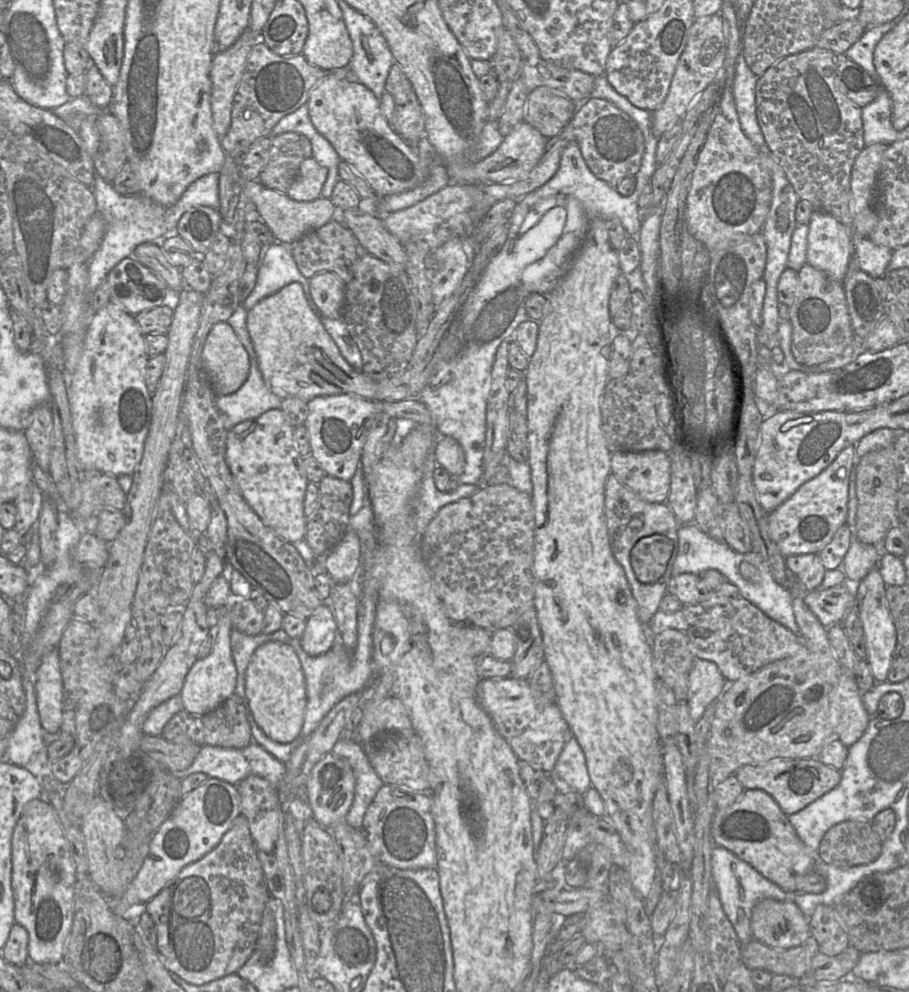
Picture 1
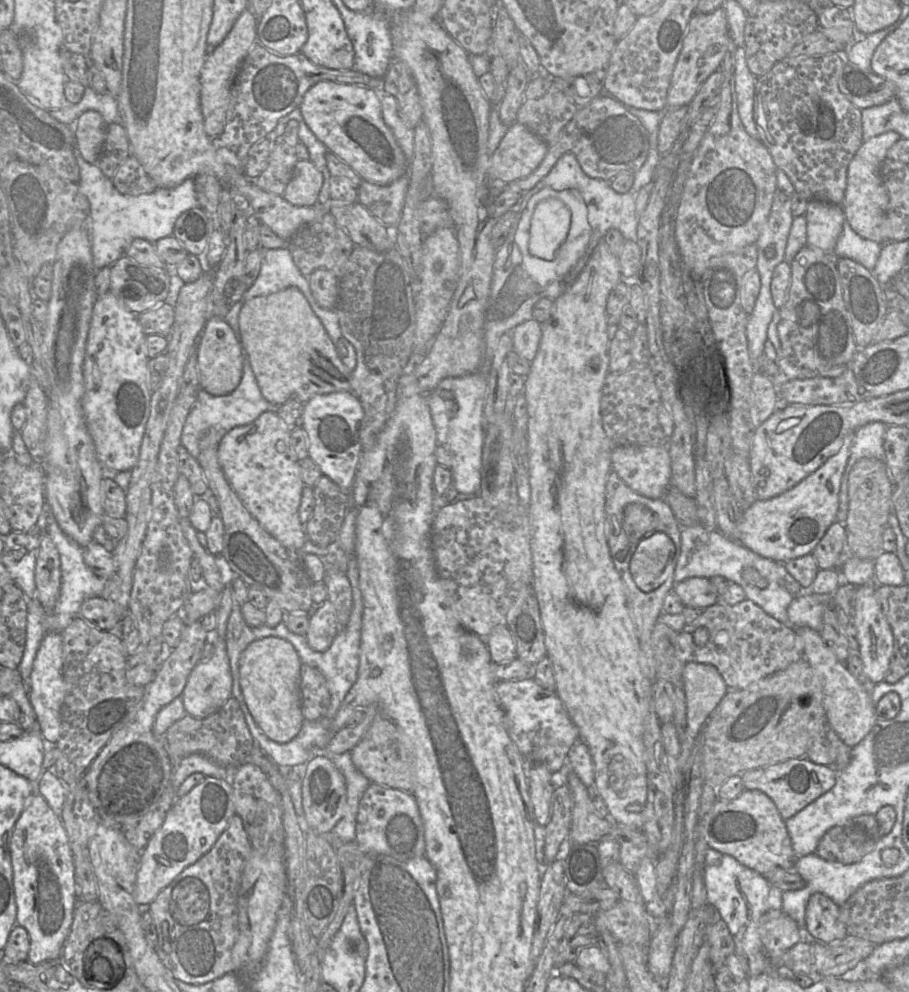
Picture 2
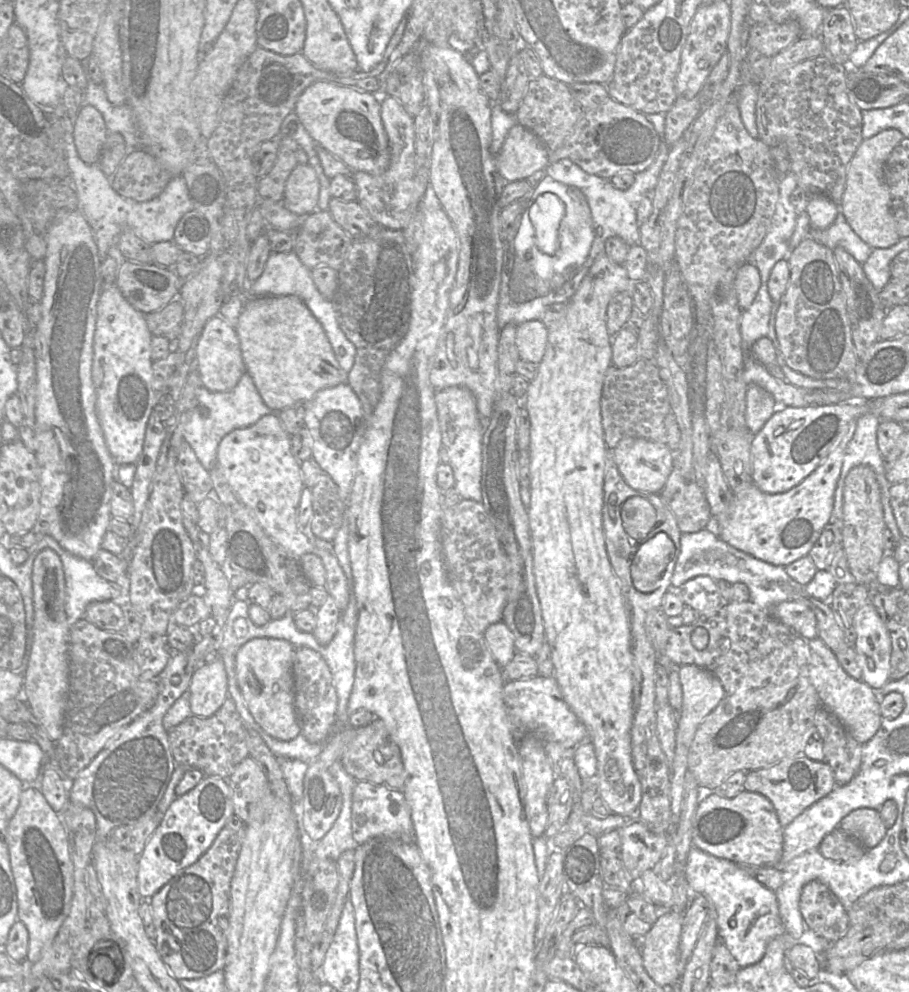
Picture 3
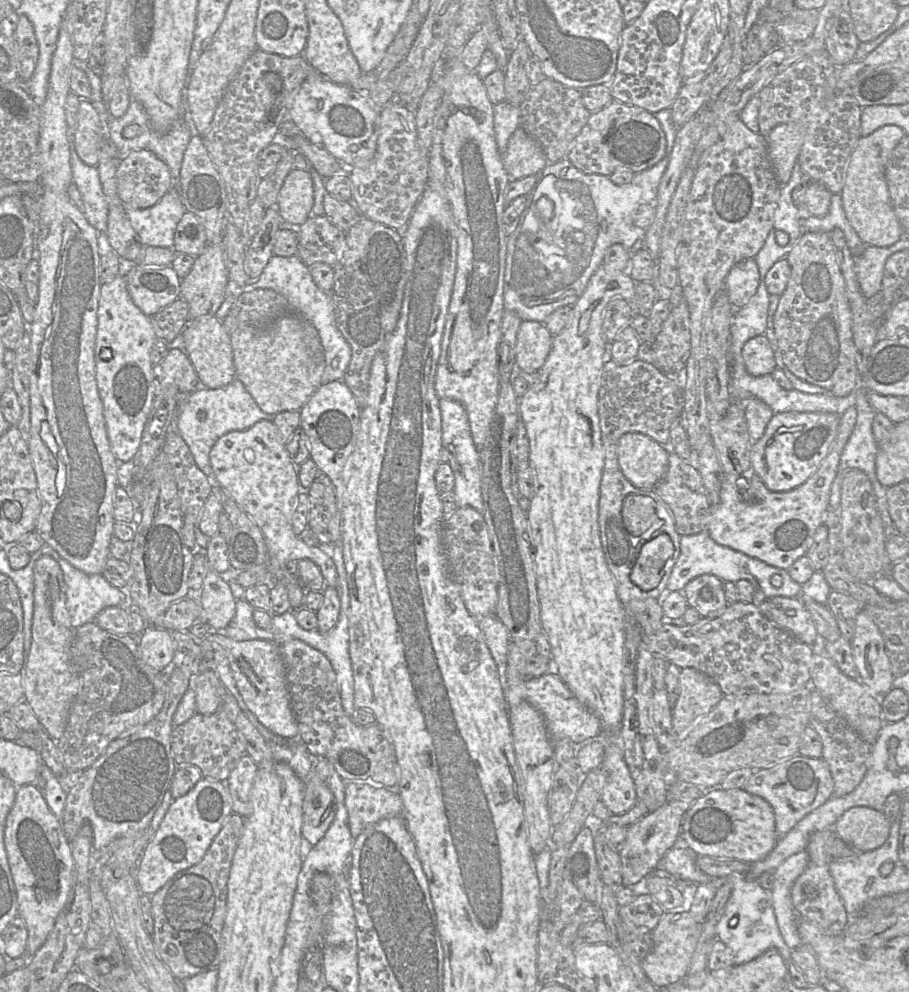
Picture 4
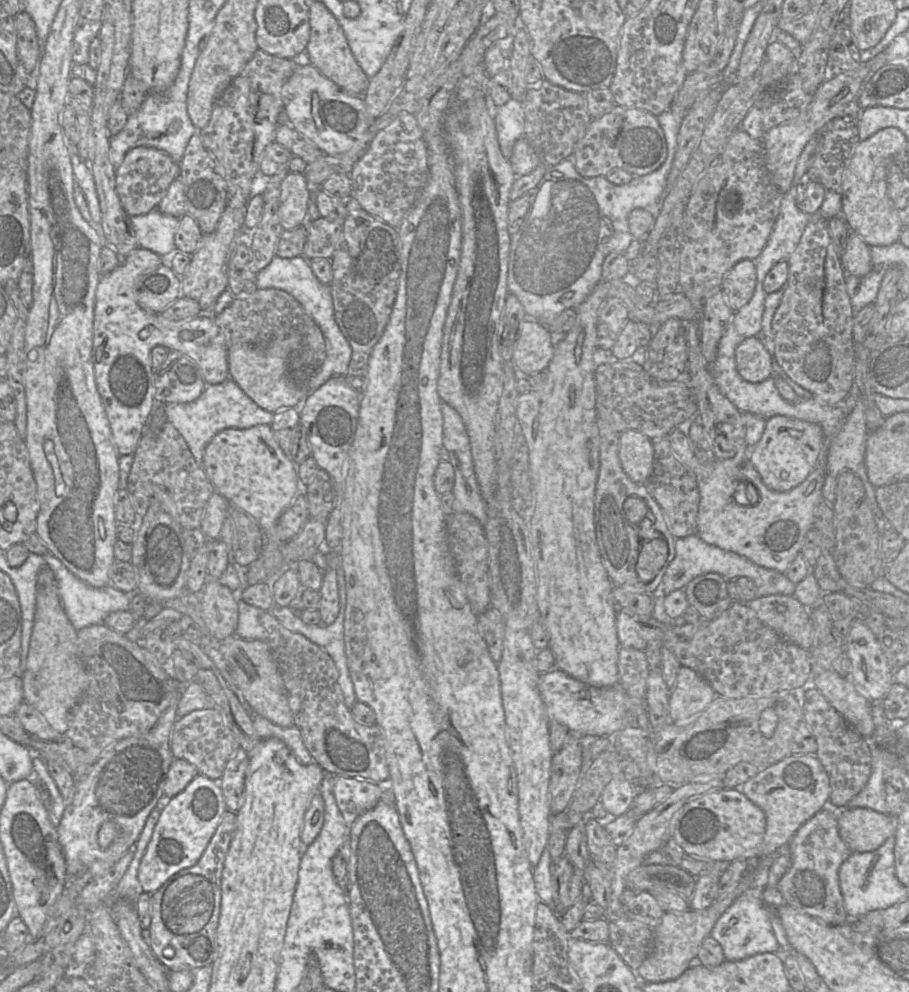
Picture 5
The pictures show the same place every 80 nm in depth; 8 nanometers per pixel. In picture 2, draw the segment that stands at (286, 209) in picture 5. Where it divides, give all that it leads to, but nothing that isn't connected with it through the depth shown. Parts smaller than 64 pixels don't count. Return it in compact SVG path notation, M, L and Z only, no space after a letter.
M298 160L291 180L284 192L284 199L298 207L310 207L317 203L323 185L323 175L310 160Z

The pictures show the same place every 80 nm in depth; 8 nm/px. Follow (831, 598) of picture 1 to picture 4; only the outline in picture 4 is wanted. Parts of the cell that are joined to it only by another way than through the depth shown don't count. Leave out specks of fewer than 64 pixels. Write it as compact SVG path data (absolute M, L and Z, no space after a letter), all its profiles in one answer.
M775 596L763 601L758 608L779 628L792 633L807 645L814 645L817 629L810 613L799 598Z

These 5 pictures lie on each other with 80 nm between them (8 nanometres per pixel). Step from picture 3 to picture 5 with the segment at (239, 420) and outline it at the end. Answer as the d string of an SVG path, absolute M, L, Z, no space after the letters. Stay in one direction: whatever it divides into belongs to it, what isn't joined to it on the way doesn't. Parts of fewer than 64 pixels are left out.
M231 378L220 384L207 385L195 401L165 404L165 413L168 422L186 441L200 467L202 467L205 447L218 432L227 428L248 429L260 424L271 425L274 418L274 413L259 407Z

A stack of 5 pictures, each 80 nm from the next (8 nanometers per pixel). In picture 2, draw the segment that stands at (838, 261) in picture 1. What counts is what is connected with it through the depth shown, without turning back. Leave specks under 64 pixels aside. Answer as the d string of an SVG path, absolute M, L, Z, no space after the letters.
M810 200L805 216L808 245L832 254L846 220L842 207L819 200Z

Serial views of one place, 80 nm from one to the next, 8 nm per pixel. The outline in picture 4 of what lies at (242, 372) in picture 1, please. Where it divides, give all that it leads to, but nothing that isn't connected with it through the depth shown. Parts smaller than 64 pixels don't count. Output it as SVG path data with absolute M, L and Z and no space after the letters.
M216 317L187 321L181 333L169 347L181 347L191 361L198 377L200 387L216 389L225 387L235 379L235 367L231 347L230 333L222 321Z

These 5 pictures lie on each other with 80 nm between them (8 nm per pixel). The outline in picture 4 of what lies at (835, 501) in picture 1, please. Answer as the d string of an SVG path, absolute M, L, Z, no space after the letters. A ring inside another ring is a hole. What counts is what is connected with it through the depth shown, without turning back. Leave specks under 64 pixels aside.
M852 405L841 415L837 436L827 456L812 476L790 491L769 490L753 469L741 476L723 473L720 500L711 504L707 526L711 538L720 545L785 570L804 556L813 543L817 528L823 524L824 512L829 508L831 486L838 472L841 454L854 430L856 414L856 407ZM742 487L747 489L739 492Z

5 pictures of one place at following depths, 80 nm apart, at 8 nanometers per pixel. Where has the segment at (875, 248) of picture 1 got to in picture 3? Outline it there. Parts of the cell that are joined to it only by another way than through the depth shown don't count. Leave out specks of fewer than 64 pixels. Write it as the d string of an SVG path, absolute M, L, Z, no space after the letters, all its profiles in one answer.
M841 207L830 227L821 230L811 226L808 237L832 250L839 246L843 247L860 264L866 262L873 250L852 230Z

